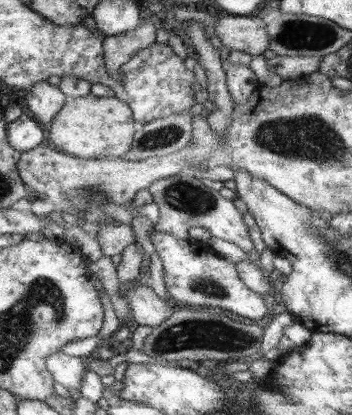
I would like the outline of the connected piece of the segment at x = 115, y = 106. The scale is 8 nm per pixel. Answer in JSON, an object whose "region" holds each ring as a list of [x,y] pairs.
{"region":[[[68,97],[65,107],[55,117],[48,135],[49,142],[60,151],[83,159],[125,157],[132,150],[139,124],[132,107],[117,97]]]}

